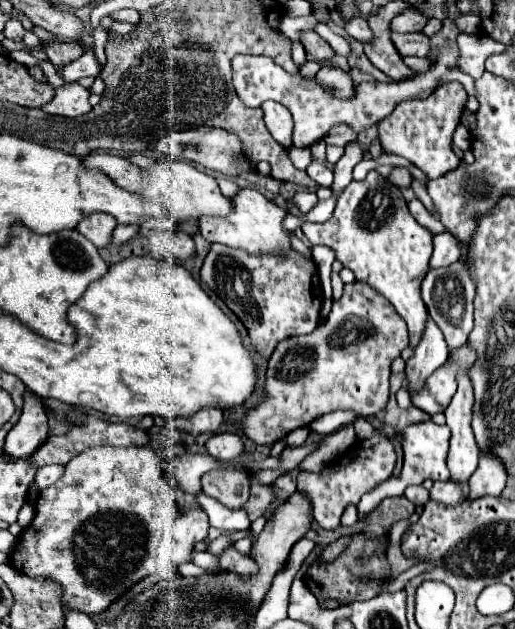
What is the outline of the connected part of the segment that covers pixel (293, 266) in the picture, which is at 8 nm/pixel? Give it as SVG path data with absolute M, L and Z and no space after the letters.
M213 243L201 267L201 279L247 327L251 345L269 361L279 341L311 333L319 325L323 293L317 267L295 249L285 253L247 253Z

